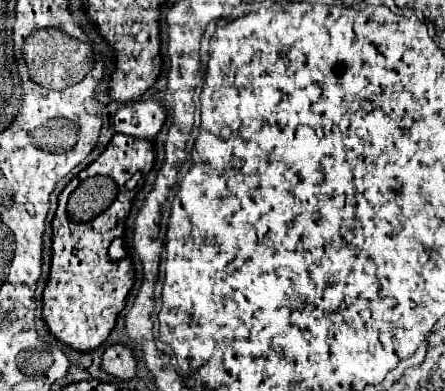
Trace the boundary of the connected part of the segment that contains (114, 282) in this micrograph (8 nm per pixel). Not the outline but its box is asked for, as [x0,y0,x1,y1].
[45,134,155,352]

